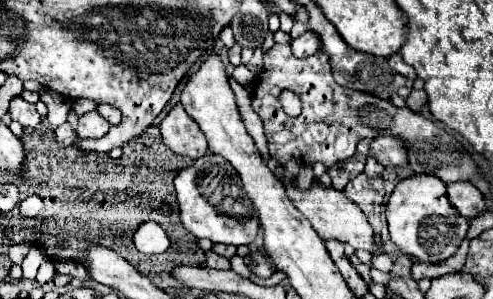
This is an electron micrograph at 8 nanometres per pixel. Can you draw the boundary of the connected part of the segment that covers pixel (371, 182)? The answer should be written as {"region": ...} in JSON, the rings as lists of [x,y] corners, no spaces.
{"region":[[[358,175],[356,179],[352,179],[346,187],[344,187],[344,193],[350,201],[354,201],[362,211],[364,215],[368,217],[376,237],[380,237],[380,203],[382,203],[382,197],[386,193],[384,189],[384,177],[378,175],[378,177],[368,177],[368,175]]]}

